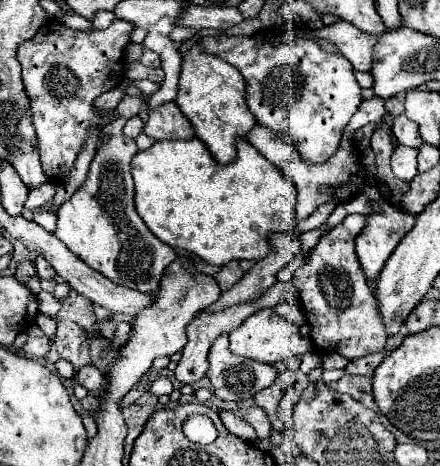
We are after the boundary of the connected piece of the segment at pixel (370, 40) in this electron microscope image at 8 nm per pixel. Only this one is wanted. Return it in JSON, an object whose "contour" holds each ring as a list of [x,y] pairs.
{"contour":[[[334,22],[322,28],[312,30],[312,36],[322,38],[326,42],[332,42],[338,52],[350,60],[354,70],[370,72],[372,68],[372,48],[376,44],[376,36],[370,36],[366,32],[360,32],[352,24],[346,22]]]}

